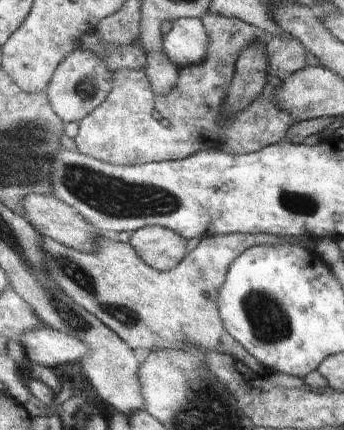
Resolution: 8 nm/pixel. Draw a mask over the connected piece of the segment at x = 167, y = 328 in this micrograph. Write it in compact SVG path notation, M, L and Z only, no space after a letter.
M264 234L216 235L202 238L200 243L170 271L158 271L144 263L128 243L118 242L113 235L94 239L94 251L84 253L42 236L48 273L62 283L62 291L80 307L96 316L130 349L172 351L190 341L192 347L218 351L241 361L246 367L264 376L270 373L224 329L218 315L216 299L230 264L243 251L256 245L288 243L282 238Z

